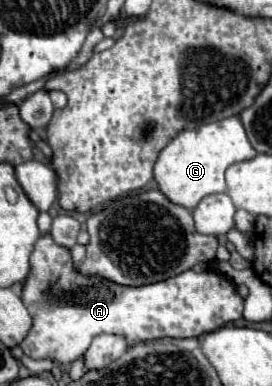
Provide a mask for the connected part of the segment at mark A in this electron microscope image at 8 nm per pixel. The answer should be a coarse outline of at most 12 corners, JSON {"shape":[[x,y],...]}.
{"shape":[[42,235],[22,303],[32,359],[72,363],[128,345],[242,319],[216,271],[128,287],[84,277]]}

